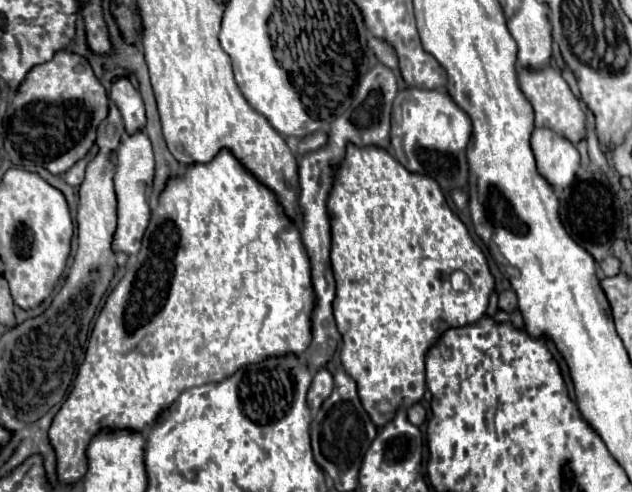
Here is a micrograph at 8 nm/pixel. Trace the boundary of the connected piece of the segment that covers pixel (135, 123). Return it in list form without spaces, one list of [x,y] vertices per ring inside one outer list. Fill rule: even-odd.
[[[121,79],[111,87],[111,99],[119,107],[119,113],[125,123],[125,131],[129,135],[133,135],[145,127],[147,117],[145,117],[143,99],[141,99],[139,91],[127,79]]]

